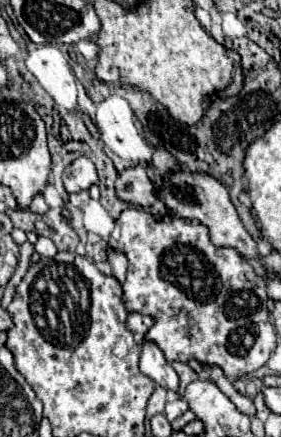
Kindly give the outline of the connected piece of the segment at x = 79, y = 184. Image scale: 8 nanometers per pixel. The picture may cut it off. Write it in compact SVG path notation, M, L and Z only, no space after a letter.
M89 157L75 159L63 171L63 185L65 185L67 193L85 191L95 183L99 183L99 177L97 177L97 169Z

